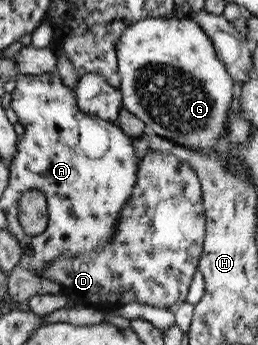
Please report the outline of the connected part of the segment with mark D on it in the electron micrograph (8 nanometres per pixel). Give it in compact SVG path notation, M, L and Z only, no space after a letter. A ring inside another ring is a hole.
M150 149L139 160L136 184L130 196L118 215L114 234L110 238L112 242L108 240L108 244L100 252L82 252L74 258L58 256L44 270L38 272L38 276L58 283L62 294L80 308L97 307L105 311L137 302L170 310L170 306L180 305L187 295L190 281L197 271L205 235L200 183L194 169L170 153Z

